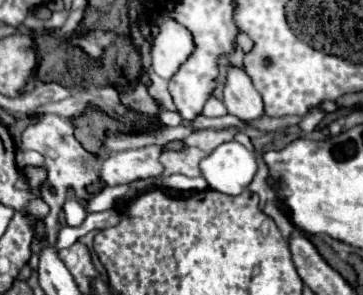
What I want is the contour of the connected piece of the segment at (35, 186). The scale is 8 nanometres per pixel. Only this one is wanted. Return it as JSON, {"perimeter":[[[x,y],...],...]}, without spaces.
{"perimeter":[[[21,166],[17,172],[21,180],[27,184],[29,192],[39,198],[41,186],[47,182],[47,168],[45,166]]]}

